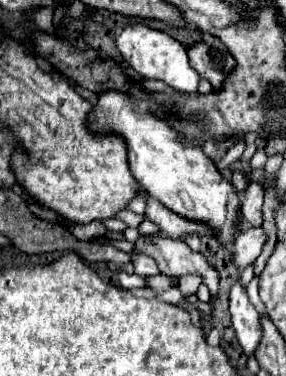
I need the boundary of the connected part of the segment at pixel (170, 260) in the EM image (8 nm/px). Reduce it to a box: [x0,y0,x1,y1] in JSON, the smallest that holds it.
[137,236,219,298]

